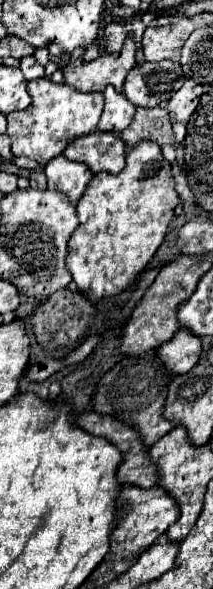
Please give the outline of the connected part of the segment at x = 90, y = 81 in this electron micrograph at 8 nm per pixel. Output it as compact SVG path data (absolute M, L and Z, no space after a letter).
M126 39L120 53L100 55L96 61L90 63L72 61L62 69L66 85L74 87L76 91L100 91L100 93L108 85L114 85L114 89L122 93L126 75L136 65L134 53L136 53L134 41Z

